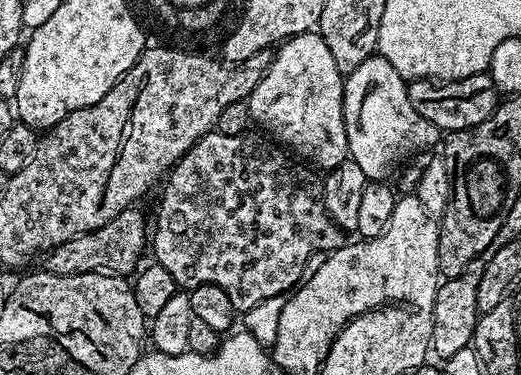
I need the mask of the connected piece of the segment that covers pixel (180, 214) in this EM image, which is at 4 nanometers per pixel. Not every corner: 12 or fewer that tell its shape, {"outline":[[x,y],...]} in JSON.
{"outline":[[215,129],[169,172],[153,258],[235,312],[343,231],[323,180]]}

